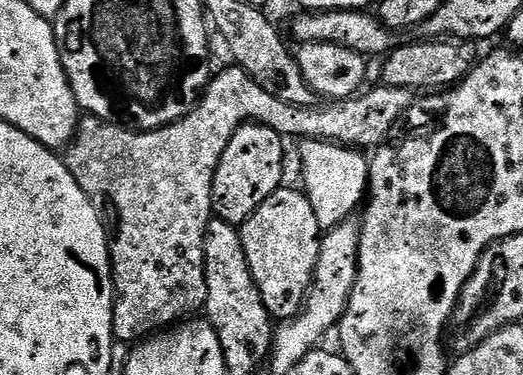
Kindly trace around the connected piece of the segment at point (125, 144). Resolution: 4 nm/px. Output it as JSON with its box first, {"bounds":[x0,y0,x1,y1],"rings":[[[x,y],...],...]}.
{"bounds":[64,68,415,342],"rings":[[[228,68],[206,84],[201,100],[182,121],[158,129],[134,131],[85,115],[80,118],[77,133],[64,150],[65,166],[71,171],[75,183],[79,183],[79,187],[89,196],[95,211],[101,214],[101,220],[105,223],[115,290],[113,335],[118,342],[140,342],[204,310],[207,299],[205,232],[214,216],[213,180],[219,159],[223,159],[223,151],[227,151],[227,143],[231,143],[231,135],[235,135],[241,125],[256,122],[271,127],[282,139],[297,137],[311,141],[334,141],[348,149],[373,151],[394,136],[398,128],[396,125],[399,125],[415,100],[410,90],[381,83],[378,89],[366,88],[360,95],[337,99],[332,103],[292,105],[263,91],[263,87],[259,87],[259,83],[255,83],[255,79],[251,79],[251,75],[243,70]]]}

